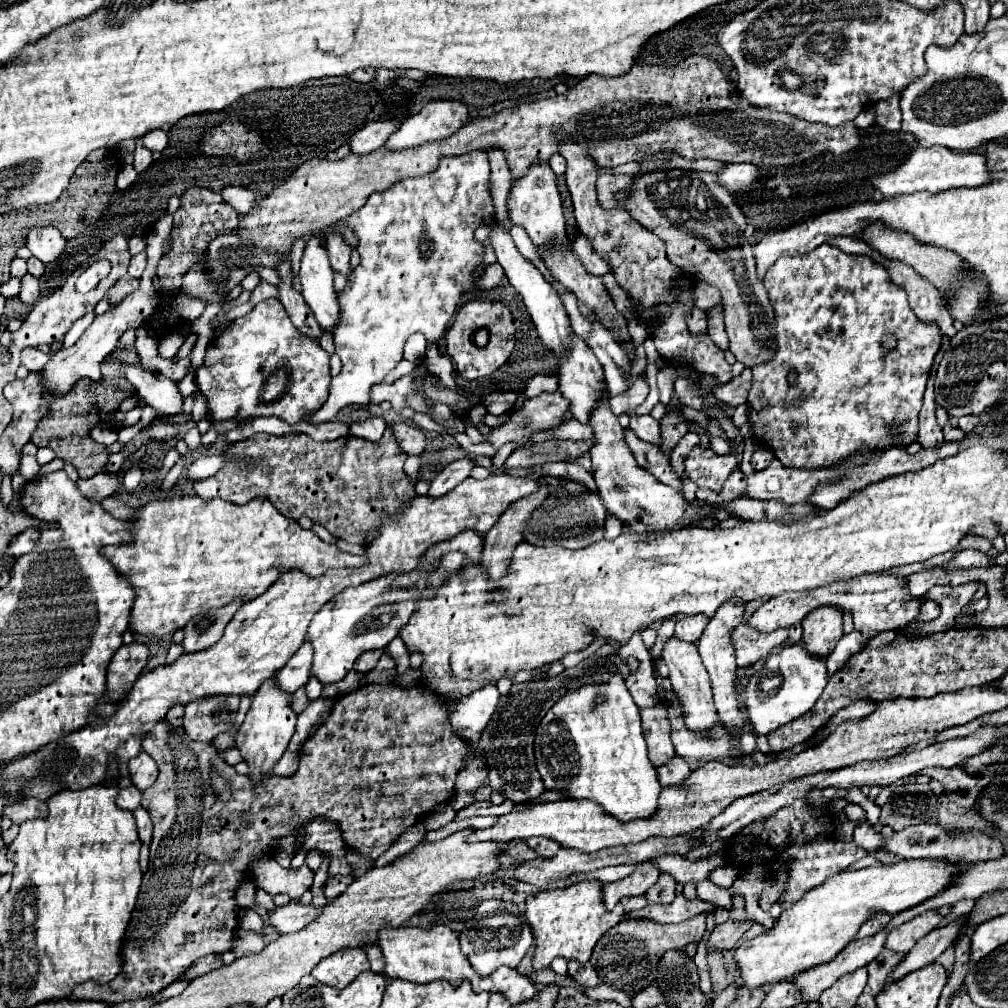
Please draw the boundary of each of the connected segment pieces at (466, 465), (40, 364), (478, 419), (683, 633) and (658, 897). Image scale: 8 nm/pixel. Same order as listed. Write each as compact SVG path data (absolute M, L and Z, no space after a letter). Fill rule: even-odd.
M462 458L456 462L450 462L446 468L440 470L440 474L430 482L430 496L442 496L444 492L450 492L454 486L458 486L462 480L466 480L472 472L476 462L472 458Z
M24 348L22 350L22 364L30 372L40 372L48 360L50 360L50 354L40 352L38 348Z
M478 404L478 406L472 406L468 412L466 412L466 416L470 418L470 422L474 424L474 426L478 426L478 424L484 424L484 416L486 416L486 408L482 406L482 404Z
M696 614L696 616L684 616L676 622L674 636L686 642L696 642L700 638L700 632L704 630L704 624L708 624L708 616Z
M660 874L658 882L646 892L650 904L668 904L676 898L676 880L670 874Z

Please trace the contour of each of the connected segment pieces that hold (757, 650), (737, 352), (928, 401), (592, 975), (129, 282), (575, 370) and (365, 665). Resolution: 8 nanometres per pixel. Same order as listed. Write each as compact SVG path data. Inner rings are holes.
M740 624L740 628L734 628L732 632L732 644L736 648L736 664L740 668L752 666L786 638L788 638L788 630L776 630L764 634L764 632L756 632L754 628L748 628L748 624Z
M654 172L638 182L632 182L628 174L604 174L598 176L596 190L603 209L624 208L648 230L656 230L656 234L666 242L668 260L674 266L690 272L696 280L706 280L710 286L718 286L724 302L724 324L730 352L738 362L754 366L772 358L776 348L774 312L764 284L758 280L752 246L744 238L746 218L732 196L716 184L714 172ZM620 188L630 190L630 198L624 204L614 200L614 194Z
M929 380L923 397L922 410L920 410L920 432L918 438L920 446L928 448L928 446L938 446L944 442L942 436L942 428L936 422L936 414L934 414L934 381Z
M568 960L568 976L572 976L580 986L596 986L600 984L600 978L592 964L580 964L576 960Z
M122 278L118 280L114 286L110 286L110 290L106 292L106 298L110 300L110 306L116 306L124 300L126 294L134 292L136 288L140 286L140 280L138 278Z
M494 228L490 238L492 238L492 246L496 250L498 264L504 268L510 284L522 296L526 310L538 330L540 340L544 342L546 348L550 348L554 352L554 356L560 362L560 370L558 370L560 394L570 402L574 418L580 420L582 424L586 424L588 412L592 412L592 404L596 404L596 396L600 396L600 374L602 374L600 362L596 360L596 356L592 356L592 350L588 348L588 344L578 334L574 334L574 330L570 326L568 312L564 310L564 304L562 304L560 296L556 294L556 290L546 282L542 272L520 254L520 250L516 248L510 234L500 228Z
M368 650L368 652L364 652L362 656L358 656L358 660L354 662L354 670L356 672L370 672L374 666L376 666L376 662L380 660L380 656L384 654L384 650Z

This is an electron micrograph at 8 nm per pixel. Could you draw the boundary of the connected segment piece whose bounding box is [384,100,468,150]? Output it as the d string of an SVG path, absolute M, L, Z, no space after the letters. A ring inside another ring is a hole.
M436 100L428 102L418 114L408 116L402 126L388 138L388 150L418 148L428 142L444 140L458 132L468 120L468 108L462 102Z

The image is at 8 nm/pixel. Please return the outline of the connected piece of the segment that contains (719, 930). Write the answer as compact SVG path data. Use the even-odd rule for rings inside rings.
M750 918L744 920L728 920L724 924L718 924L708 940L708 948L718 948L718 950L730 950L734 944L742 938L742 934L752 926Z

